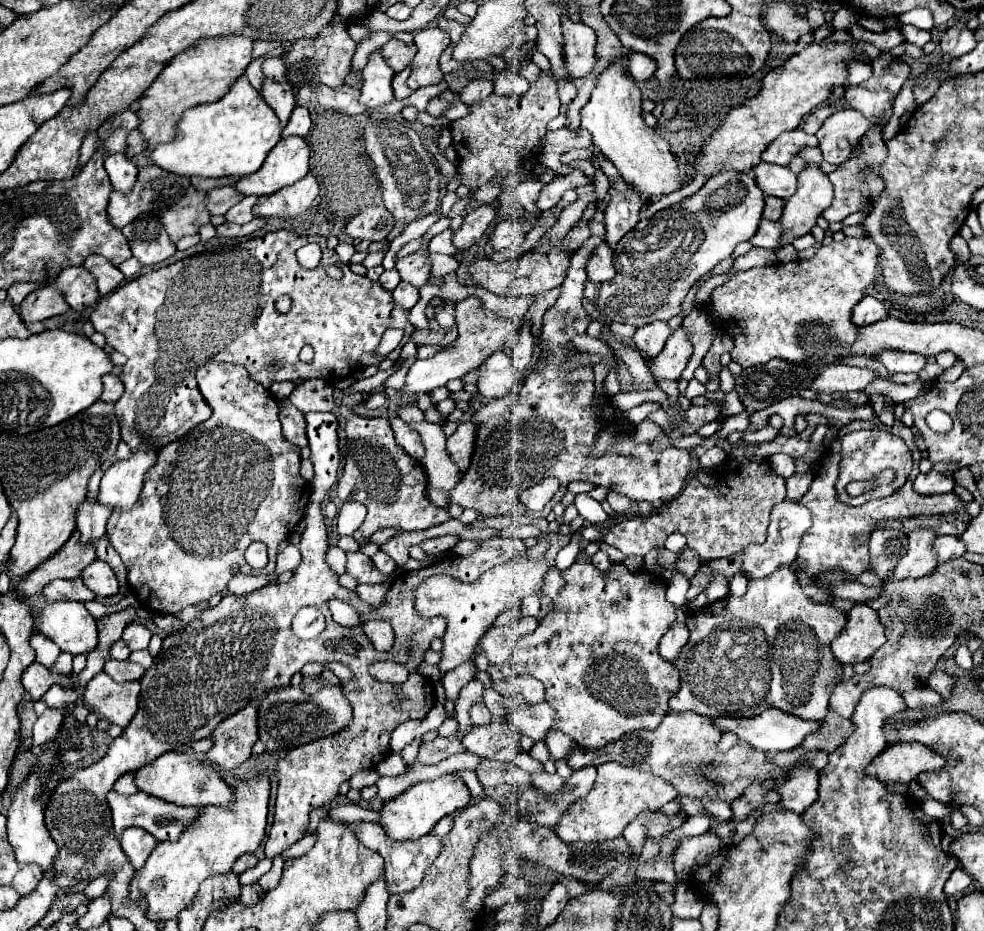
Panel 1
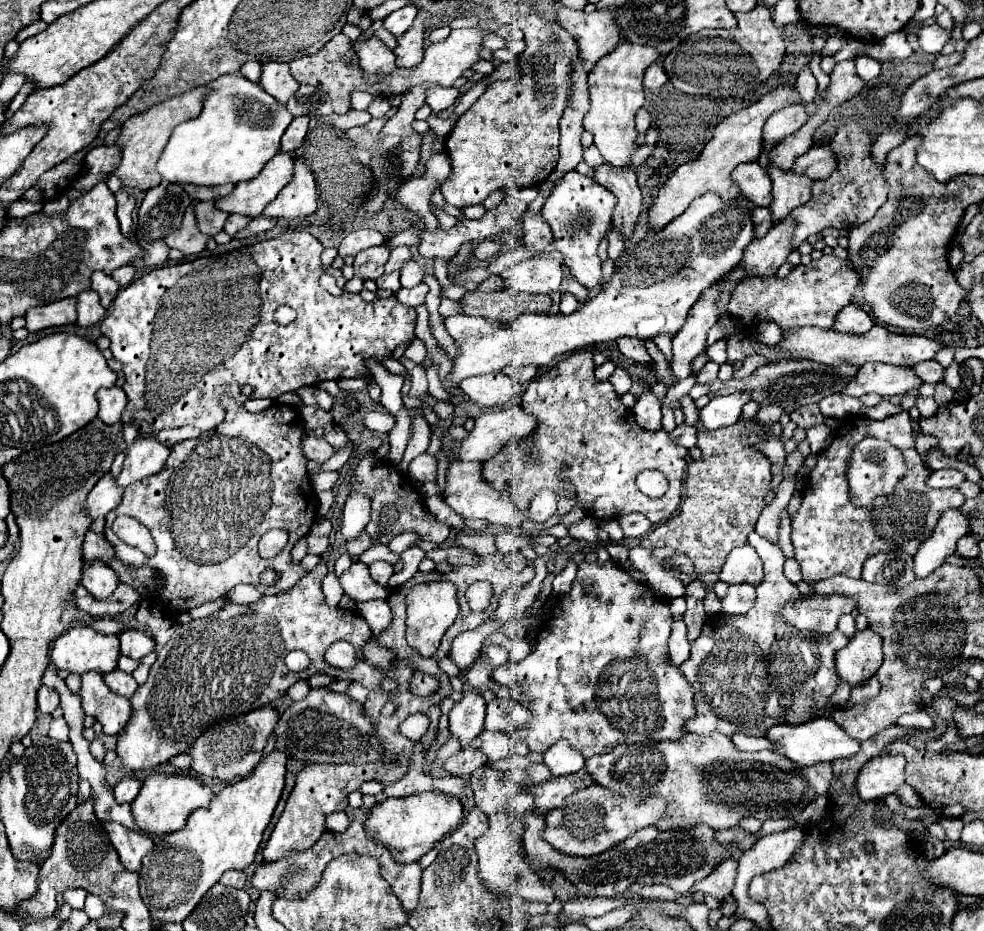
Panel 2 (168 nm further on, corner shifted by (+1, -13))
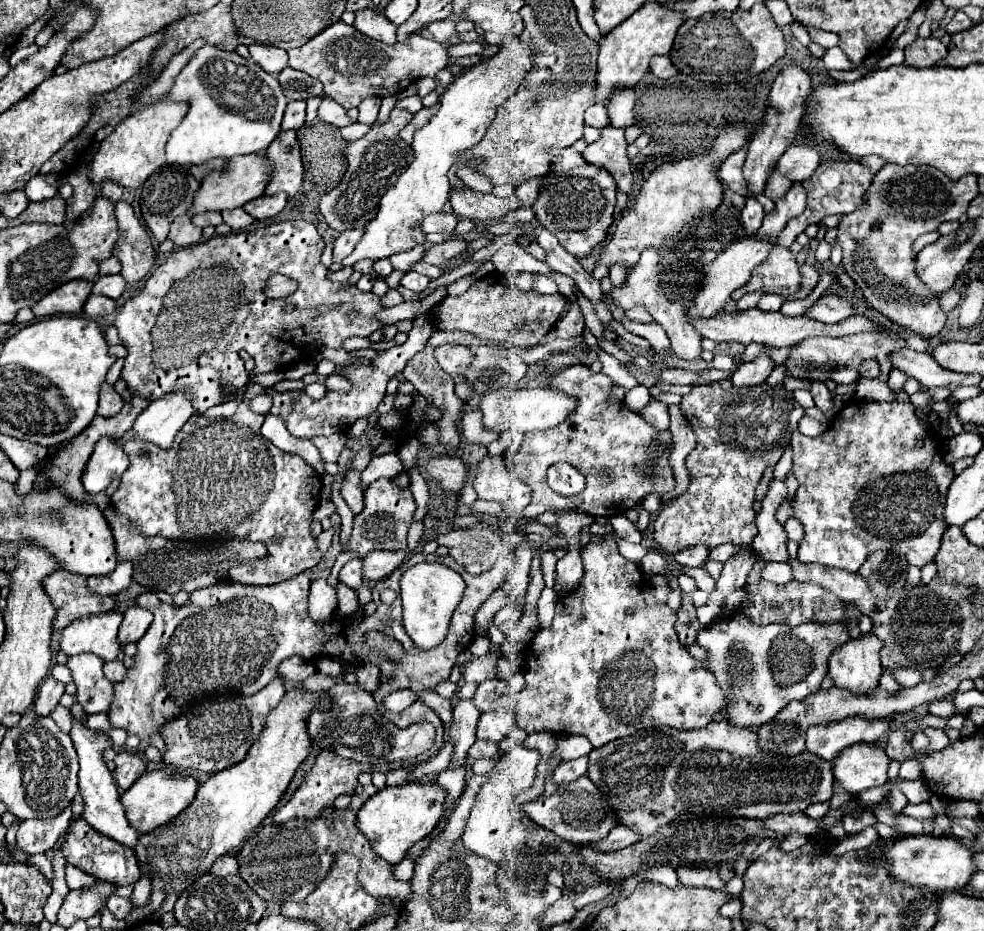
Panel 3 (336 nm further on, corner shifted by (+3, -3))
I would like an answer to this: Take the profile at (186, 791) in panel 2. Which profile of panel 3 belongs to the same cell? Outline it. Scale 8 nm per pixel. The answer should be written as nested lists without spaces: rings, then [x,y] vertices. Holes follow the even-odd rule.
[[[152,770],[152,772],[146,772],[140,776],[140,780],[136,780],[124,794],[122,794],[122,804],[126,808],[126,816],[130,820],[130,824],[140,830],[142,834],[146,832],[152,832],[154,828],[166,824],[168,820],[176,818],[196,796],[198,792],[198,780],[188,776],[188,774],[182,774],[182,776],[176,776],[168,770]]]

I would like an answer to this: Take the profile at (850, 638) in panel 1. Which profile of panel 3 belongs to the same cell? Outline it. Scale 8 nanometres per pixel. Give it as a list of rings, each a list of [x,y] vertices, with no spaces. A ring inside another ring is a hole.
[[[860,634],[834,650],[828,658],[828,676],[834,680],[836,688],[858,694],[874,690],[882,674],[880,650],[882,640],[876,634]]]

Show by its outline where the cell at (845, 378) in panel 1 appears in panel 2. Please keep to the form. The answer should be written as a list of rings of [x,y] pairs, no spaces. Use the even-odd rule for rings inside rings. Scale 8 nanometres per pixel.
[[[864,364],[858,376],[842,390],[842,394],[854,398],[860,398],[870,392],[876,392],[880,396],[896,396],[920,386],[922,380],[914,376],[912,368],[898,368],[894,364]]]

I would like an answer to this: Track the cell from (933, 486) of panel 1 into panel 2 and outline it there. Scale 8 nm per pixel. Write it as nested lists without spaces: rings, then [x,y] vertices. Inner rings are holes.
[[[938,470],[938,472],[932,472],[934,476],[930,476],[930,484],[932,488],[958,488],[960,482],[966,478],[964,472],[960,470]]]

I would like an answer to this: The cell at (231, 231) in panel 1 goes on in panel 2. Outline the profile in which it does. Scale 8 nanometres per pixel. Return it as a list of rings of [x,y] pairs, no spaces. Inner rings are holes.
[[[258,216],[258,218],[252,218],[250,220],[250,224],[242,230],[242,232],[238,232],[236,234],[236,238],[250,238],[250,236],[256,236],[256,234],[260,234],[260,232],[266,232],[266,230],[270,230],[270,228],[274,228],[276,226],[276,220],[274,218],[266,218],[266,216]]]

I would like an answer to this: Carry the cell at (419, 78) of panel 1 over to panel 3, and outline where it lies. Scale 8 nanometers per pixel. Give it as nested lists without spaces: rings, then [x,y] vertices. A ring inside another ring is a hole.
[[[394,108],[386,124],[372,128],[360,140],[348,142],[346,146],[346,160],[348,172],[342,176],[340,184],[320,198],[320,212],[324,214],[330,228],[344,232],[350,228],[366,228],[372,218],[376,218],[380,198],[386,194],[388,188],[396,184],[400,174],[412,164],[412,146],[404,144],[398,138],[398,132],[412,120],[412,114],[406,108]]]

